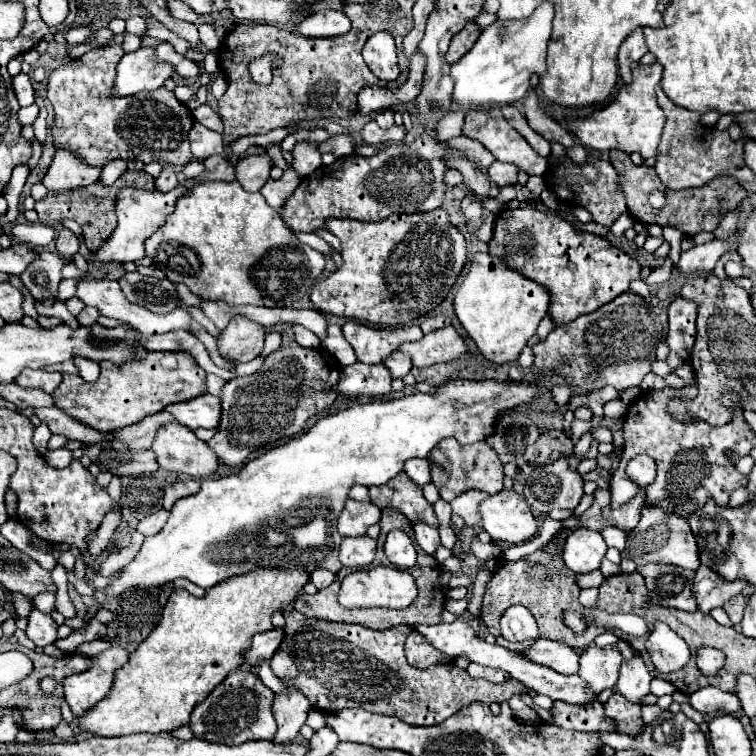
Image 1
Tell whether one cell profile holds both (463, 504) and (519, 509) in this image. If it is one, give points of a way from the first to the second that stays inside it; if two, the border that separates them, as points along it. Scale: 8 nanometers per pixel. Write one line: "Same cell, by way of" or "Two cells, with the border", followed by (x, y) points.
Two cells, with the border (481, 526), (481, 515), (479, 514), (478, 507), (479, 504), (483, 500), (486, 500), (486, 497), (489, 497), (490, 495)

